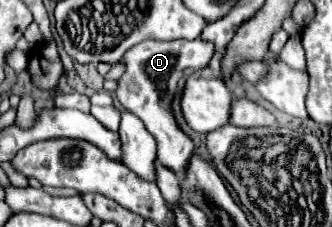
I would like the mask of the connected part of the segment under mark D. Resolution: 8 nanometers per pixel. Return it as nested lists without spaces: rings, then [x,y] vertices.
[[[202,39],[186,41],[144,41],[124,53],[120,63],[124,65],[124,73],[118,79],[116,97],[122,107],[142,119],[146,129],[154,135],[158,143],[158,161],[172,169],[178,175],[184,175],[184,167],[194,151],[194,141],[178,127],[172,113],[172,95],[178,89],[178,81],[182,77],[190,77],[212,59],[214,47],[212,43],[204,43]]]

